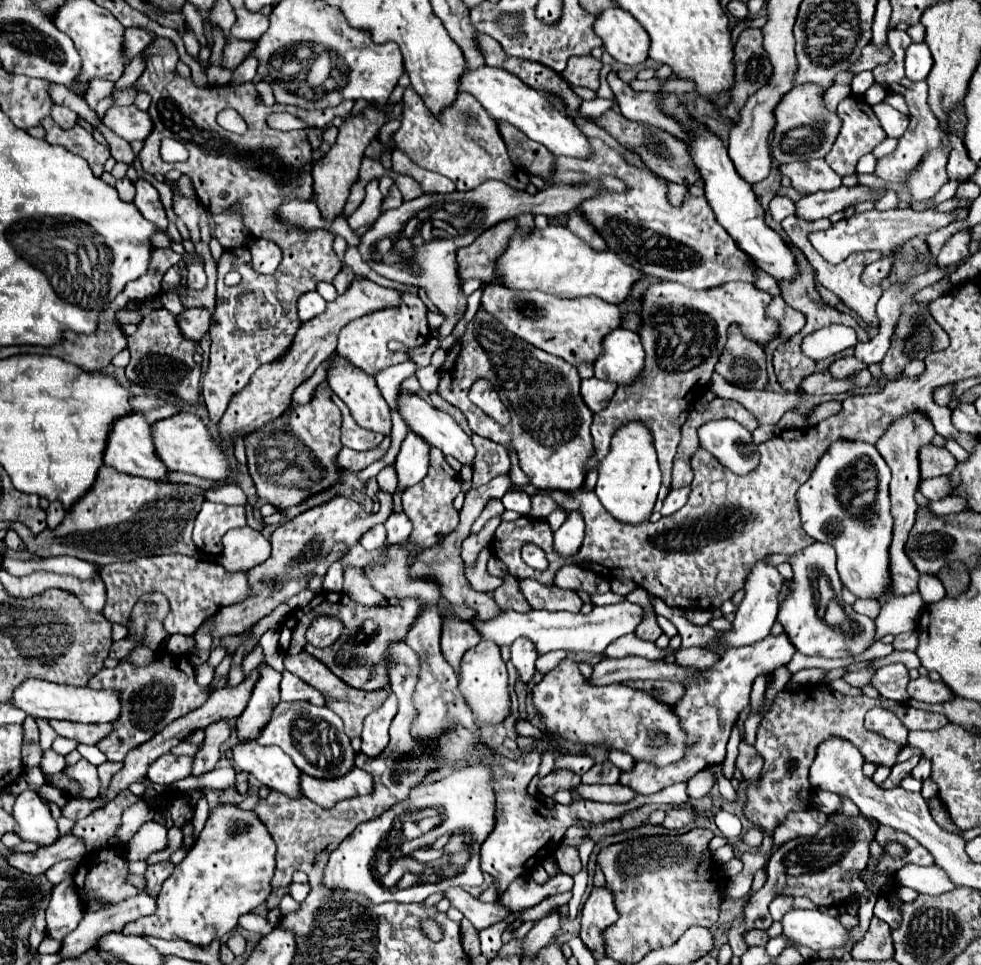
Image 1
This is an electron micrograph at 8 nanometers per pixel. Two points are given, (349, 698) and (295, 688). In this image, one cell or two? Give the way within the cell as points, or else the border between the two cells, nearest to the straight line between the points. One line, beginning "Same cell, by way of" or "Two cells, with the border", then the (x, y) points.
Two cells, with the border (285, 670), (290, 671), (290, 673), (299, 677), (308, 685), (320, 691), (325, 697), (325, 706)

